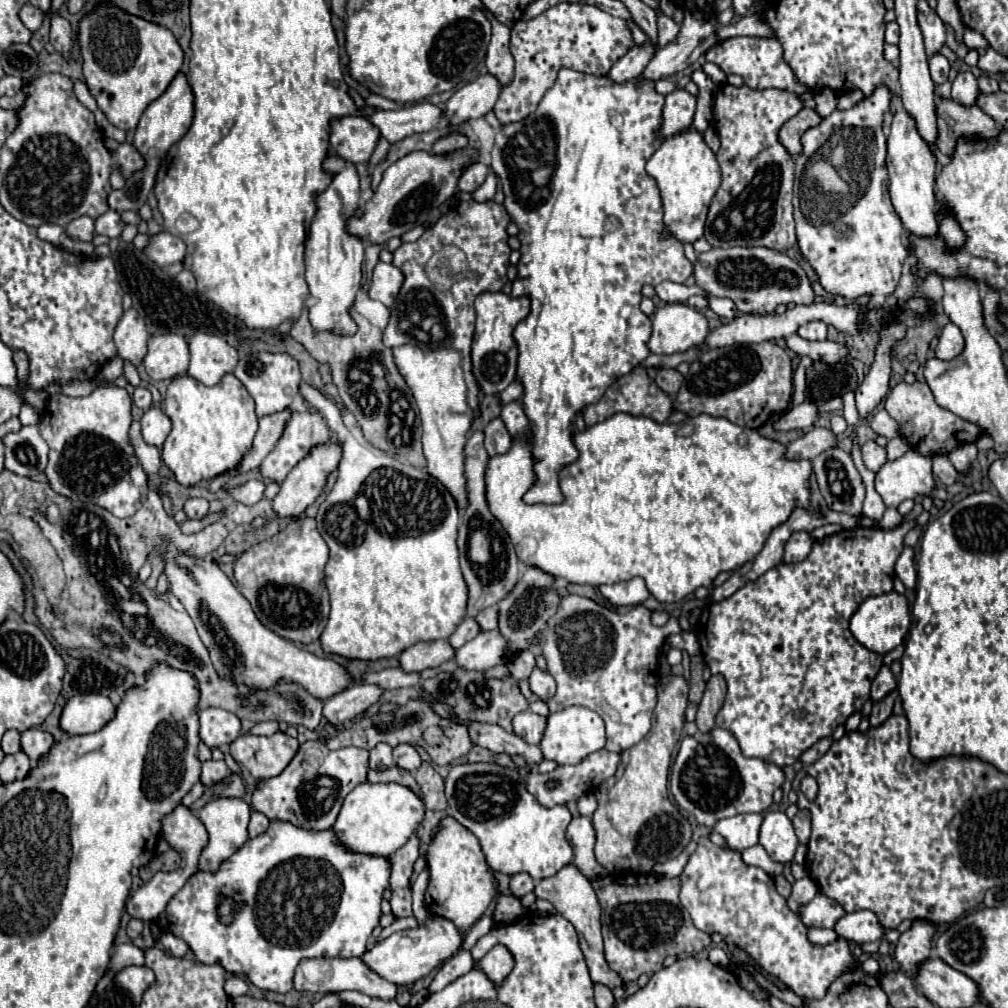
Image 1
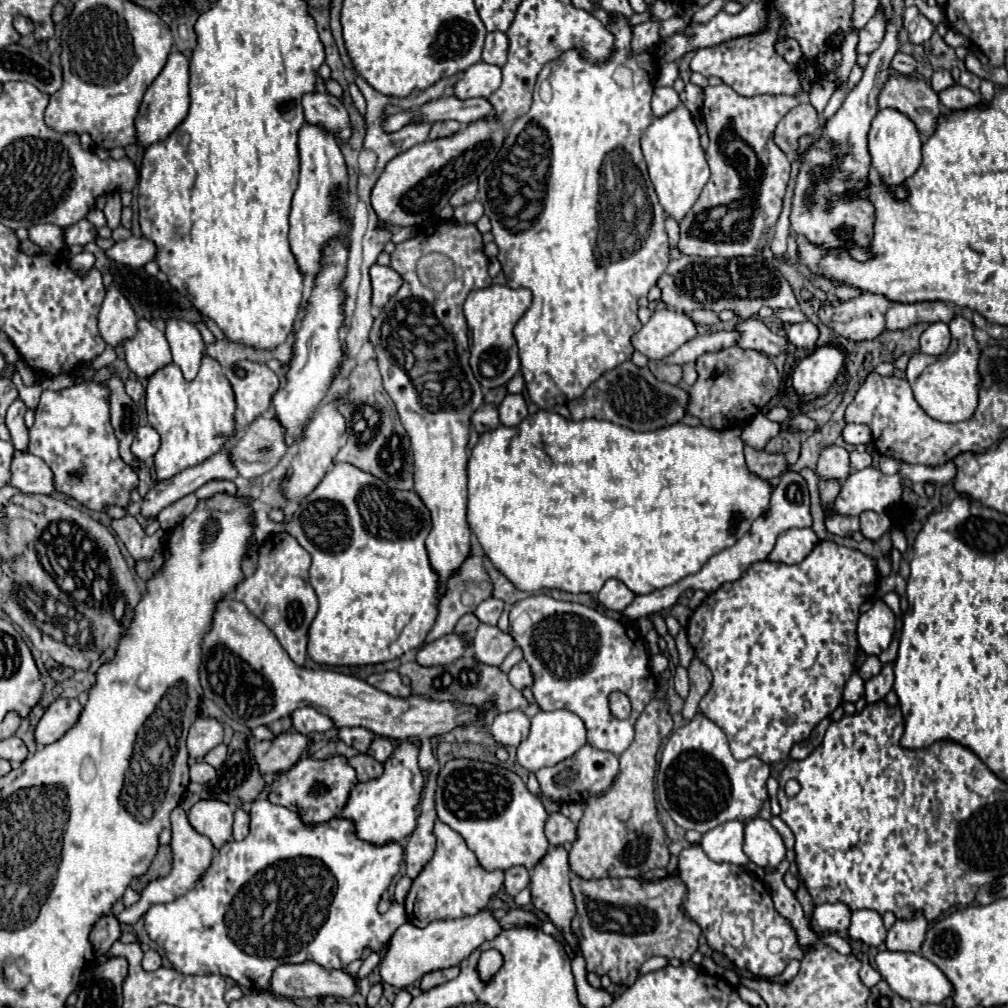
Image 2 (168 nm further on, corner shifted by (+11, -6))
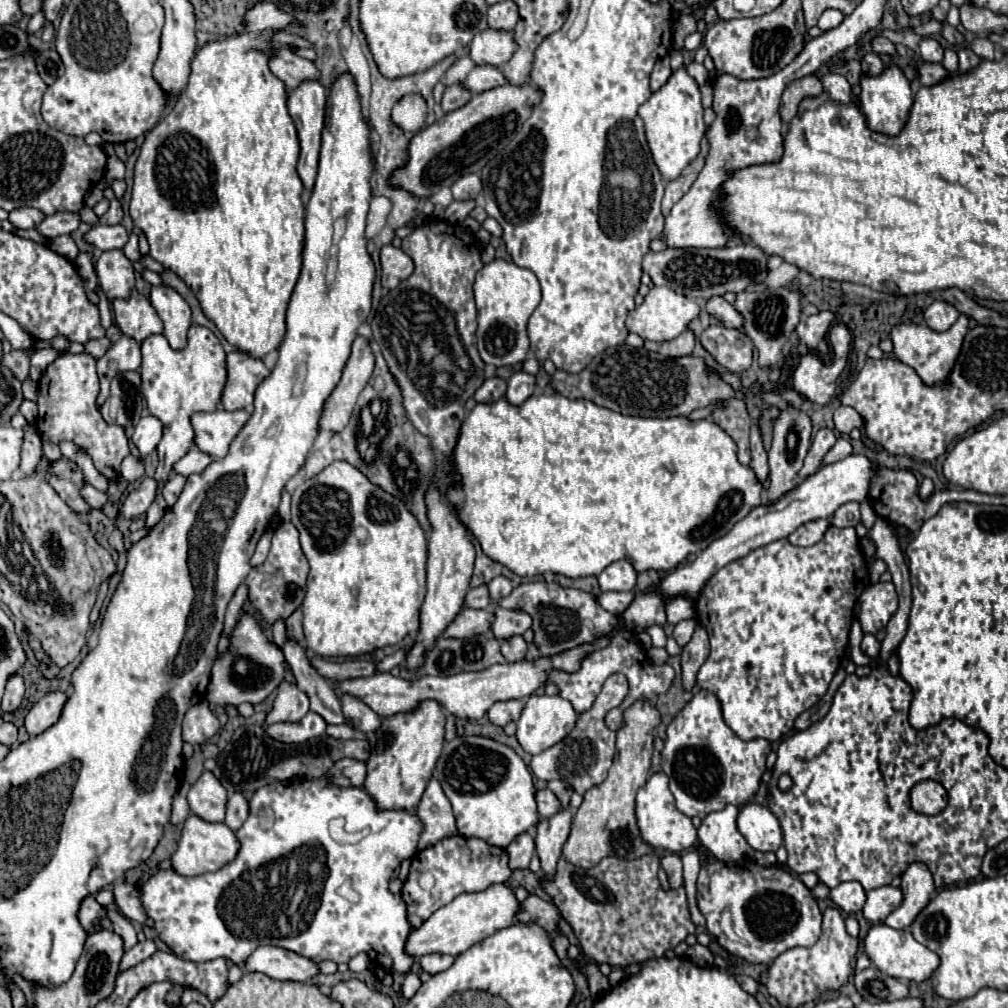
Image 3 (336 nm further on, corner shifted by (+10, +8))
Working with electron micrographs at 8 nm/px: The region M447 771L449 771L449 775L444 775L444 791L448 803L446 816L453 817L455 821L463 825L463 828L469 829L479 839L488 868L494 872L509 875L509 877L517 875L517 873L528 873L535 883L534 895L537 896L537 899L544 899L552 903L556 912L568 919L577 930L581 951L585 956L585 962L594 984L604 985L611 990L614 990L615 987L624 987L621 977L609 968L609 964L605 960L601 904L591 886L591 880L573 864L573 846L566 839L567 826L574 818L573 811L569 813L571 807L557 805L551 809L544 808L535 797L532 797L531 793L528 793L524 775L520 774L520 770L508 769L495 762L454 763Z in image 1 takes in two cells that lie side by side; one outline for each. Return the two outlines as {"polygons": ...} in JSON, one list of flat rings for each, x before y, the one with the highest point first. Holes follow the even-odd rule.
{"polygons":[[[495,762,454,763,447,771,449,775,444,775,444,791,448,803,446,816,453,817,479,839,488,868,509,877,517,873,528,873,536,883,546,877,554,877,563,867,573,864,573,846,566,839,567,826,574,818,573,811,569,813,571,807,557,805,551,809,544,808,528,793,520,770,508,769]],[[567,865,561,871,558,871,554,877,546,877,536,882,534,893,537,899,544,899,552,903,556,912,563,915,565,919,568,919,574,925,575,930,577,930,581,951,585,956,585,962,594,984,604,985,604,987,611,990,614,990,615,987,624,987,621,977,609,968,609,964,605,960,601,904,597,900,593,886,591,886,591,880,585,877,576,868,576,865]]]}

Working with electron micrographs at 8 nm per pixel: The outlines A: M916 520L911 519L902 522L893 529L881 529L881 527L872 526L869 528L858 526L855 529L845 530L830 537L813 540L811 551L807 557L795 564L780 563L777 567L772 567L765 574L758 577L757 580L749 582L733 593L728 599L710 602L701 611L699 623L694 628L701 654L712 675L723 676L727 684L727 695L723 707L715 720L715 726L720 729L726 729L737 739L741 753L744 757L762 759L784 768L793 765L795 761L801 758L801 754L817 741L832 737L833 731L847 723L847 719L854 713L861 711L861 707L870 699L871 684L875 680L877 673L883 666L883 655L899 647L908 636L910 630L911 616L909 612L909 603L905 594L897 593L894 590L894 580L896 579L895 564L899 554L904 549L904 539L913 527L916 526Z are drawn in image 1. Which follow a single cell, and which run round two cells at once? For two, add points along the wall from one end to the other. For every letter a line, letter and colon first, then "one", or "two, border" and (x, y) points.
A: two, border (894, 590), (868, 596), (855, 609), (848, 621), (850, 633), (864, 646), (882, 656)

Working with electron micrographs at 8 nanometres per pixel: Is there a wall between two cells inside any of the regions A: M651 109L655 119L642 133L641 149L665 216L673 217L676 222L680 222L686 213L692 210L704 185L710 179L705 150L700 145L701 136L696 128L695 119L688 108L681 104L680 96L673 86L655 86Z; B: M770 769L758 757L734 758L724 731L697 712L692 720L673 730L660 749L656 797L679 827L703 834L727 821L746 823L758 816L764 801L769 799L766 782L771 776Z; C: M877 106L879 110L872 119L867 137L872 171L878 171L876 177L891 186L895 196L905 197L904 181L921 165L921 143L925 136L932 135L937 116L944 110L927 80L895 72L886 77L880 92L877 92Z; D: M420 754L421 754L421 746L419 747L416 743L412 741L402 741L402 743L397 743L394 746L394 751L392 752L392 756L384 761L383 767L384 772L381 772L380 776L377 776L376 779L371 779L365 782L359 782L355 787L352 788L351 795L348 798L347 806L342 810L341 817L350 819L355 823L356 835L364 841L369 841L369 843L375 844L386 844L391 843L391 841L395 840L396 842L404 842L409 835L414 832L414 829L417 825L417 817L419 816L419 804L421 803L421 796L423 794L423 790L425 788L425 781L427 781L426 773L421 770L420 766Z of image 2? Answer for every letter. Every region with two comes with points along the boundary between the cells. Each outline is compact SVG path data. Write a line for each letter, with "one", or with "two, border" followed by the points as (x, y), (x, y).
A: two, border (681, 104), (668, 110), (655, 118)
B: one
C: two, border (879, 109), (894, 107), (902, 111), (923, 137)
D: one

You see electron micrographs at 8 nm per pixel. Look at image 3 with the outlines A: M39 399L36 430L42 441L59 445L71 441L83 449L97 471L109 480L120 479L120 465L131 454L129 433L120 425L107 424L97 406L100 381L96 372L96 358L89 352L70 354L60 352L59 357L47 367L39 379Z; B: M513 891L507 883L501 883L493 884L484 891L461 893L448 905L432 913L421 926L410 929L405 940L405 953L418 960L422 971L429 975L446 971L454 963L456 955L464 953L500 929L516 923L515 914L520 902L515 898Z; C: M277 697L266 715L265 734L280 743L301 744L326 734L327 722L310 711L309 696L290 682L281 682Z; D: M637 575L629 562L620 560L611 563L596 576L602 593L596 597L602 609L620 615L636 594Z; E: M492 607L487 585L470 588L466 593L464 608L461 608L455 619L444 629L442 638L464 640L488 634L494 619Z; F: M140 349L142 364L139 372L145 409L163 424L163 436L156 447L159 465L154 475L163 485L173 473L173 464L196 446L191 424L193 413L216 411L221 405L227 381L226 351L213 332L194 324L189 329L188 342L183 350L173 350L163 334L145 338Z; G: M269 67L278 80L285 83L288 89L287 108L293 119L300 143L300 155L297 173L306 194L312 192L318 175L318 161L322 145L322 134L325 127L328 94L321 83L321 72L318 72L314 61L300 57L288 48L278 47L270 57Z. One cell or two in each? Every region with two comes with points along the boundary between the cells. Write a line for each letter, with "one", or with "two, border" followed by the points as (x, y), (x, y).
A: one
B: two, border (454, 957), (445, 953), (432, 952), (417, 959)
C: two, border (309, 709), (299, 720), (279, 721), (266, 725)
D: two, border (634, 590), (618, 590), (602, 592)
E: two, border (464, 608), (478, 608), (491, 609)
F: one
G: two, border (320, 82), (317, 80), (304, 80), (295, 88), (288, 90)

